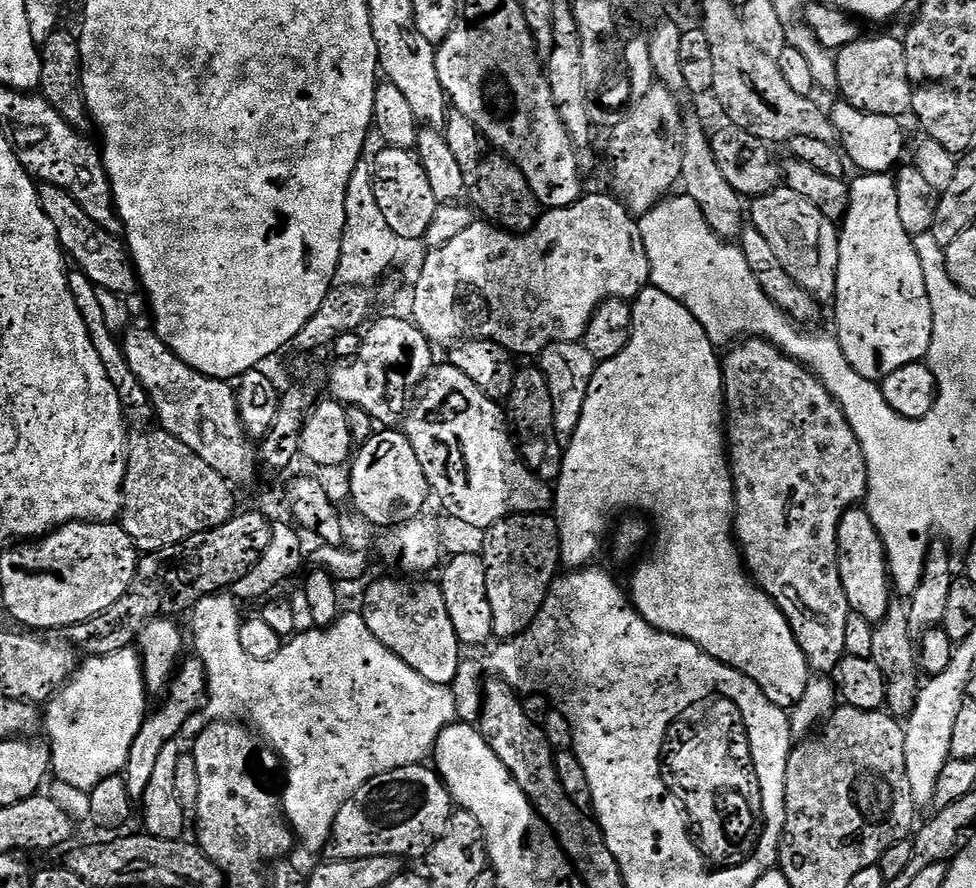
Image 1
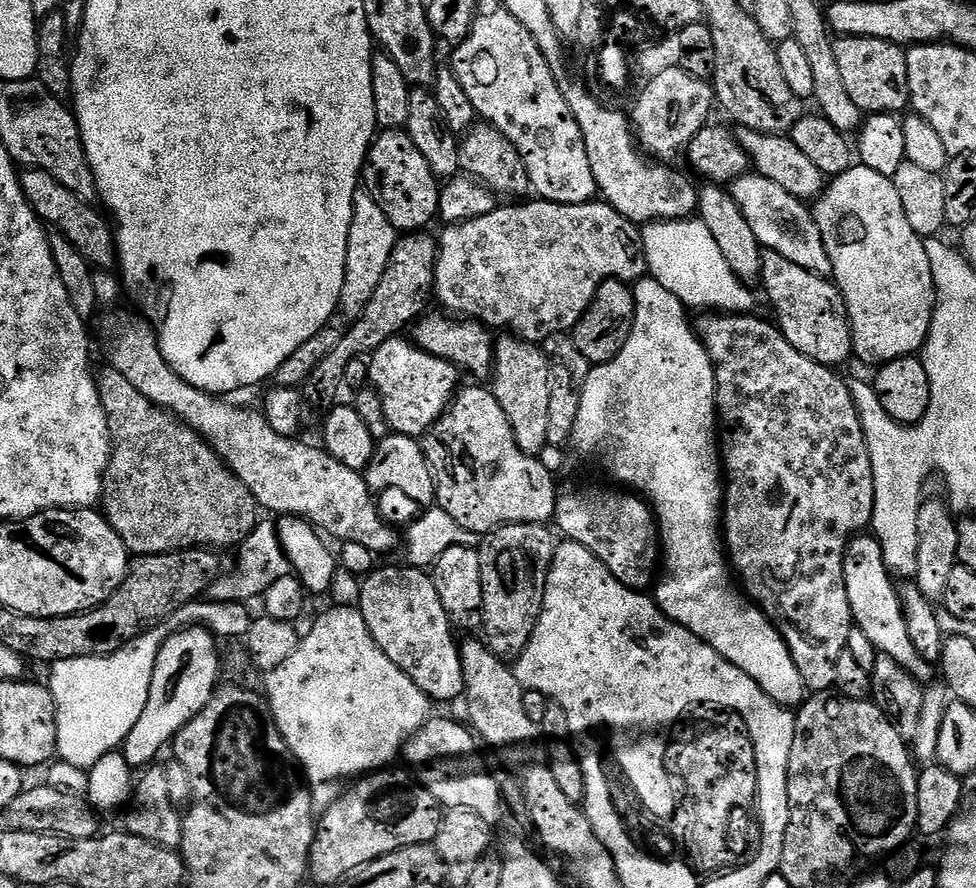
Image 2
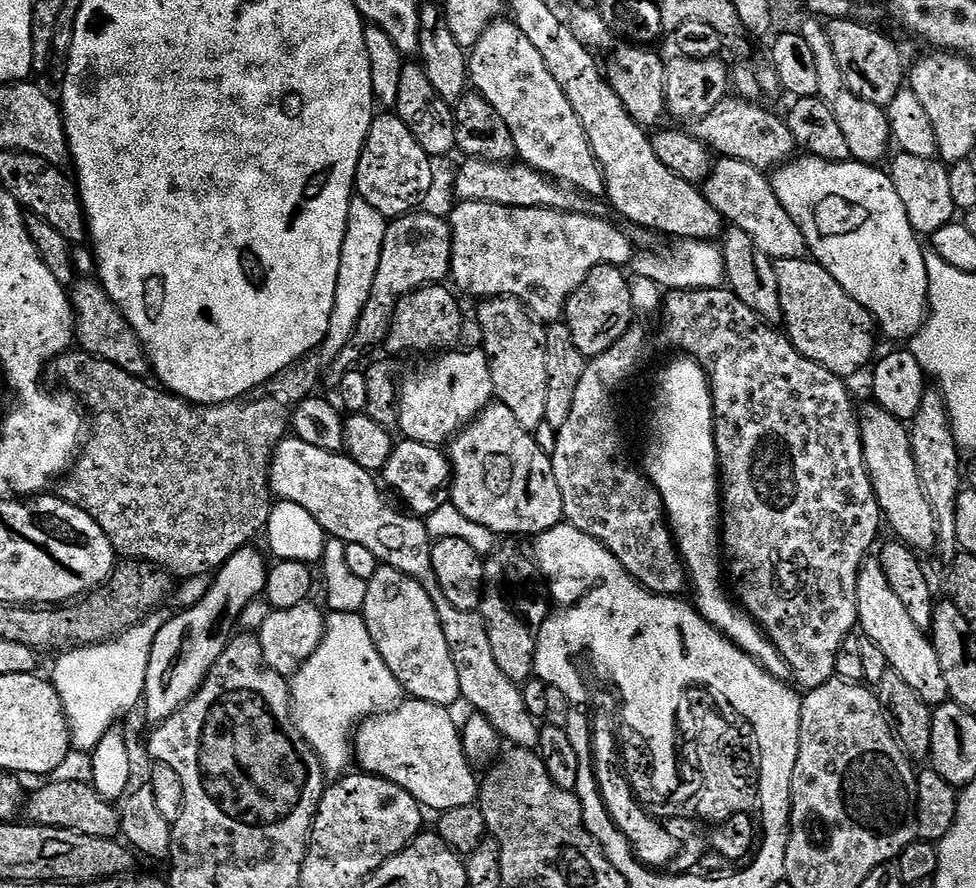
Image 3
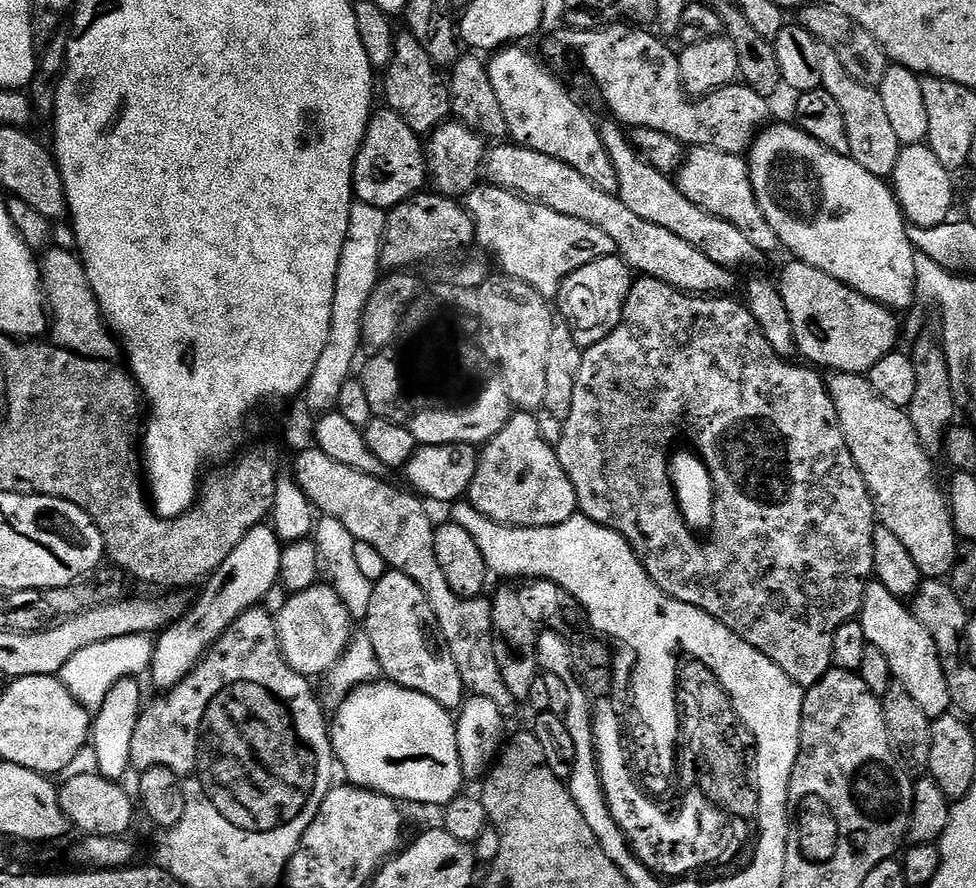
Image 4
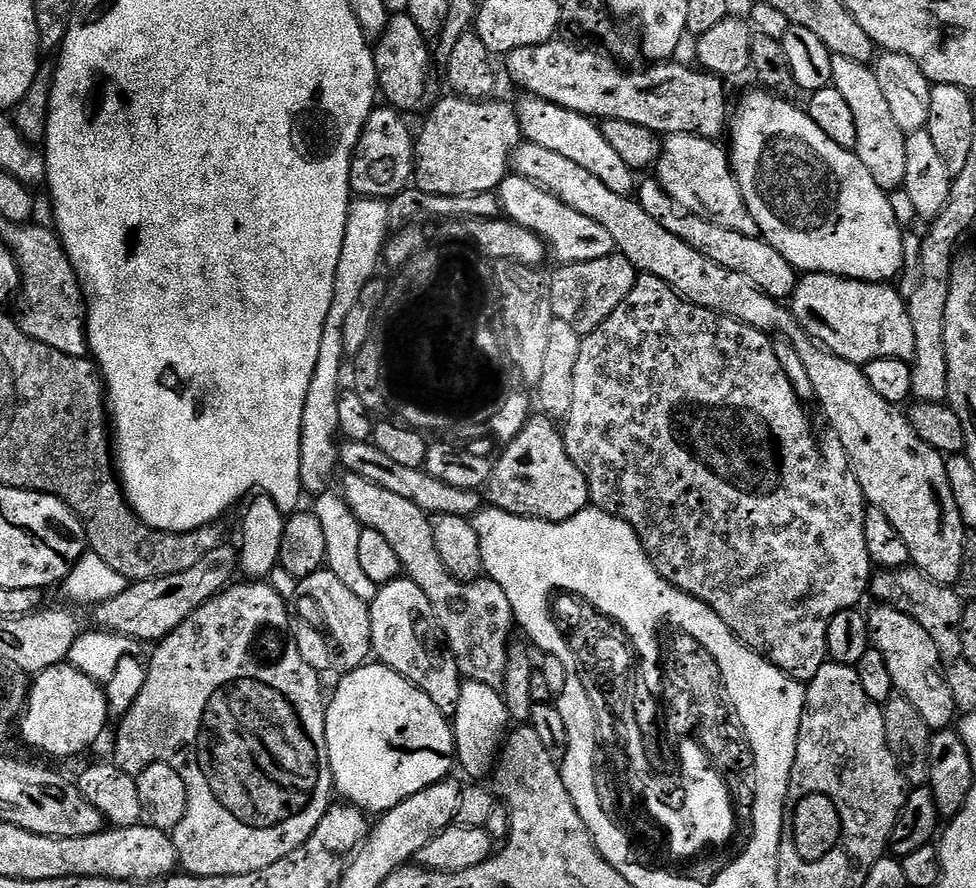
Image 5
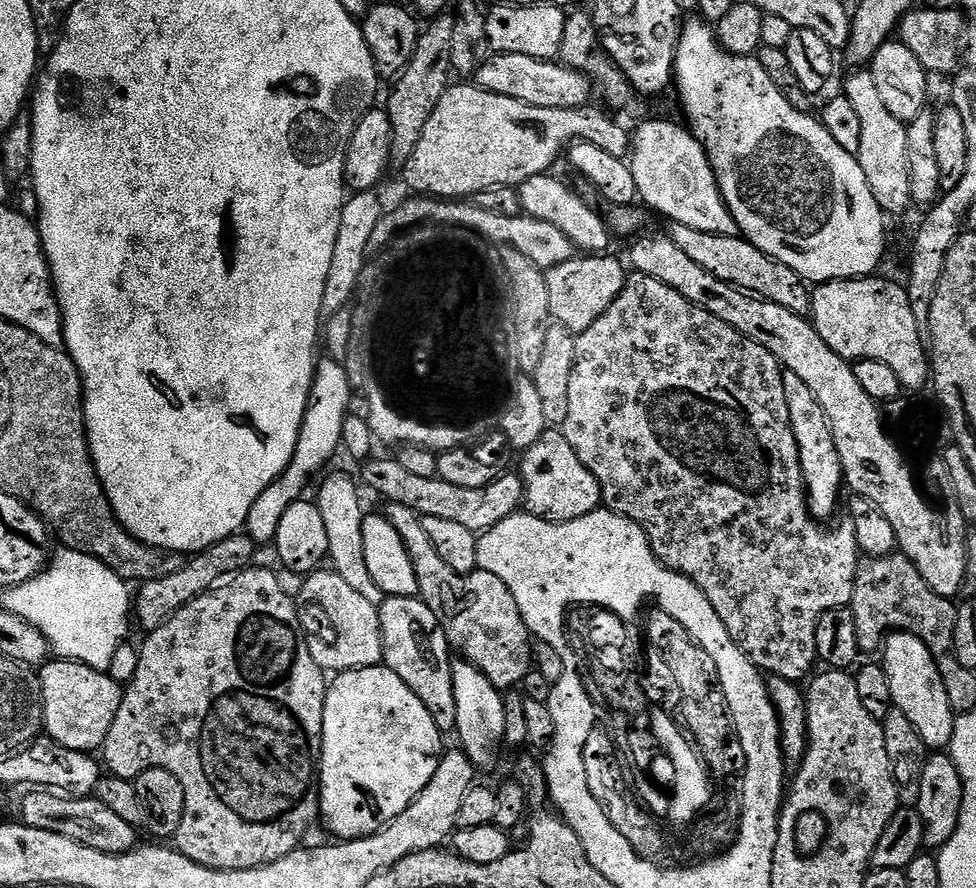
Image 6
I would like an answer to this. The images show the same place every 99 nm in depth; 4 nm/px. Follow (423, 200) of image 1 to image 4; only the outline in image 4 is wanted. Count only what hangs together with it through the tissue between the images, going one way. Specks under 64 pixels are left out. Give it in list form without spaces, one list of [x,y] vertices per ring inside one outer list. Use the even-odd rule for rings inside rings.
[[[391,108],[373,111],[352,171],[352,190],[361,204],[389,210],[419,193],[426,184],[426,148],[421,137]]]

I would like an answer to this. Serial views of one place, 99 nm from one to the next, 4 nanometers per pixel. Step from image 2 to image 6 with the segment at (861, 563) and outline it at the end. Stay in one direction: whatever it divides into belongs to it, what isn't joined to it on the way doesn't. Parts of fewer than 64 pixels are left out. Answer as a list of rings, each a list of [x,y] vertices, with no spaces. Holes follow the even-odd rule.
[[[889,632],[882,641],[883,652],[882,667],[890,682],[894,707],[902,710],[902,714],[906,714],[910,722],[914,722],[918,738],[922,738],[929,750],[947,749],[954,738],[958,716],[950,706],[950,698],[946,698],[942,674],[926,642],[909,632]]]

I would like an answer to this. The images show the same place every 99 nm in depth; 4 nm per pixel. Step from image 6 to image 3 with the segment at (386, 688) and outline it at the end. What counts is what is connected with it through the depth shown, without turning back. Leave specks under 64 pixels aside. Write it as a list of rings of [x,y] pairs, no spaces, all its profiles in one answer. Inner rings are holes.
[[[408,698],[390,712],[368,717],[354,737],[355,763],[361,764],[367,775],[381,776],[402,786],[425,809],[476,804],[478,776],[464,753],[461,729],[448,712],[443,704]]]

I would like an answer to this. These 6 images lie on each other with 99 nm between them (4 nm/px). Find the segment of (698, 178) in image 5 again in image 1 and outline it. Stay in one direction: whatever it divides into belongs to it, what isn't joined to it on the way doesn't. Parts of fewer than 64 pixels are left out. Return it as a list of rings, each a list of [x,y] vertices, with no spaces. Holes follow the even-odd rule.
[[[787,186],[776,188],[770,194],[755,197],[750,204],[750,224],[770,242],[774,254],[782,262],[786,274],[799,288],[804,288],[817,301],[831,301],[838,282],[838,242],[840,234],[833,221],[824,219],[818,206],[806,202],[802,194]]]

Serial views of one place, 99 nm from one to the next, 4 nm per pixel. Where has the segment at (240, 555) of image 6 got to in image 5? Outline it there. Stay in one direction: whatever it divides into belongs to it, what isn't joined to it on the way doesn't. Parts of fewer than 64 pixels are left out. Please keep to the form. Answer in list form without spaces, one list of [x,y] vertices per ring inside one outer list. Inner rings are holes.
[[[221,546],[210,550],[198,566],[170,578],[158,578],[150,582],[132,582],[116,593],[114,598],[95,605],[97,629],[115,634],[125,641],[165,640],[194,610],[213,600],[219,592],[233,583],[232,575],[238,572],[238,552],[235,547]]]

